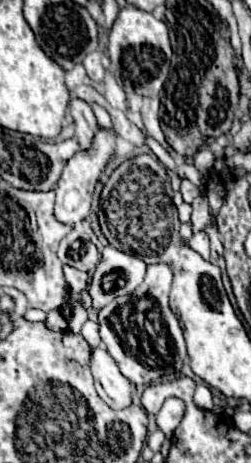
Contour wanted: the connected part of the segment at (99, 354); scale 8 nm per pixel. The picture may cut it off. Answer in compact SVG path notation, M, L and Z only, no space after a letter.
M98 346L92 352L92 376L96 384L98 396L112 408L112 410L124 410L130 406L130 394L132 394L132 384L120 374L116 362L112 356L106 352L104 346Z

